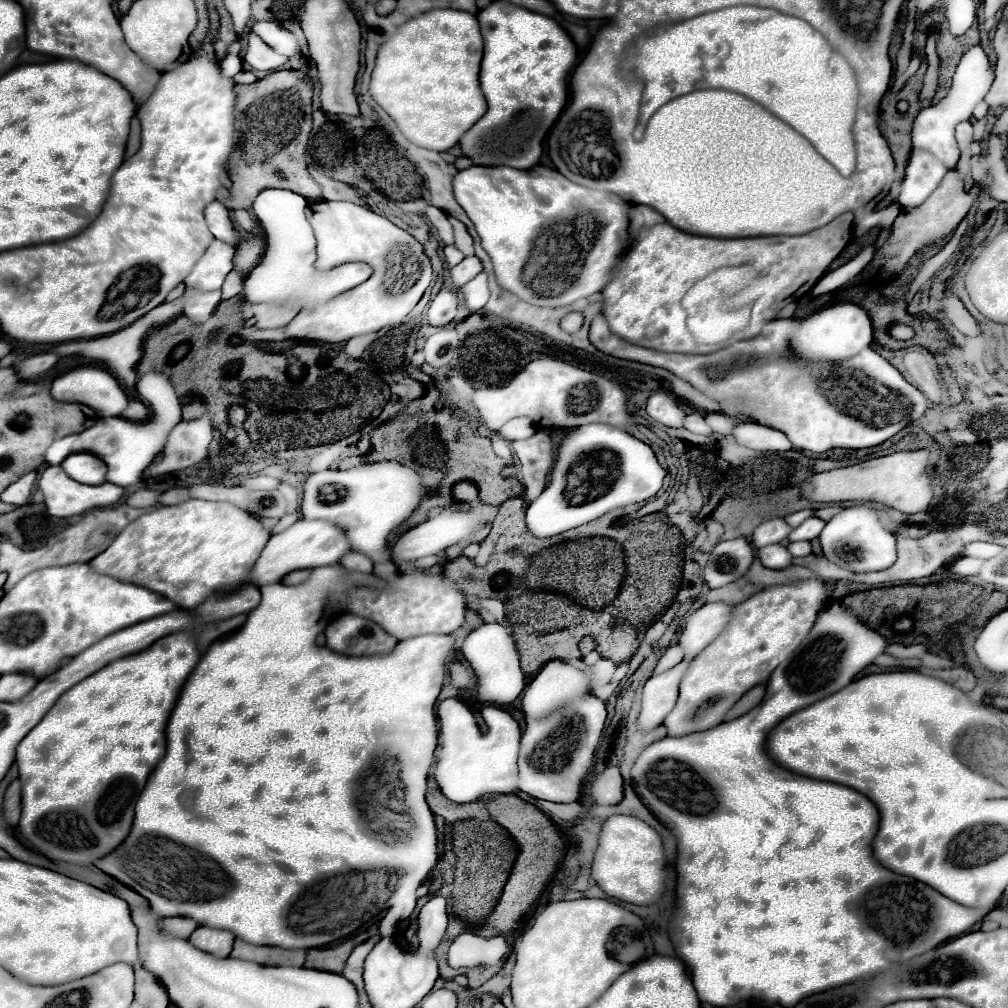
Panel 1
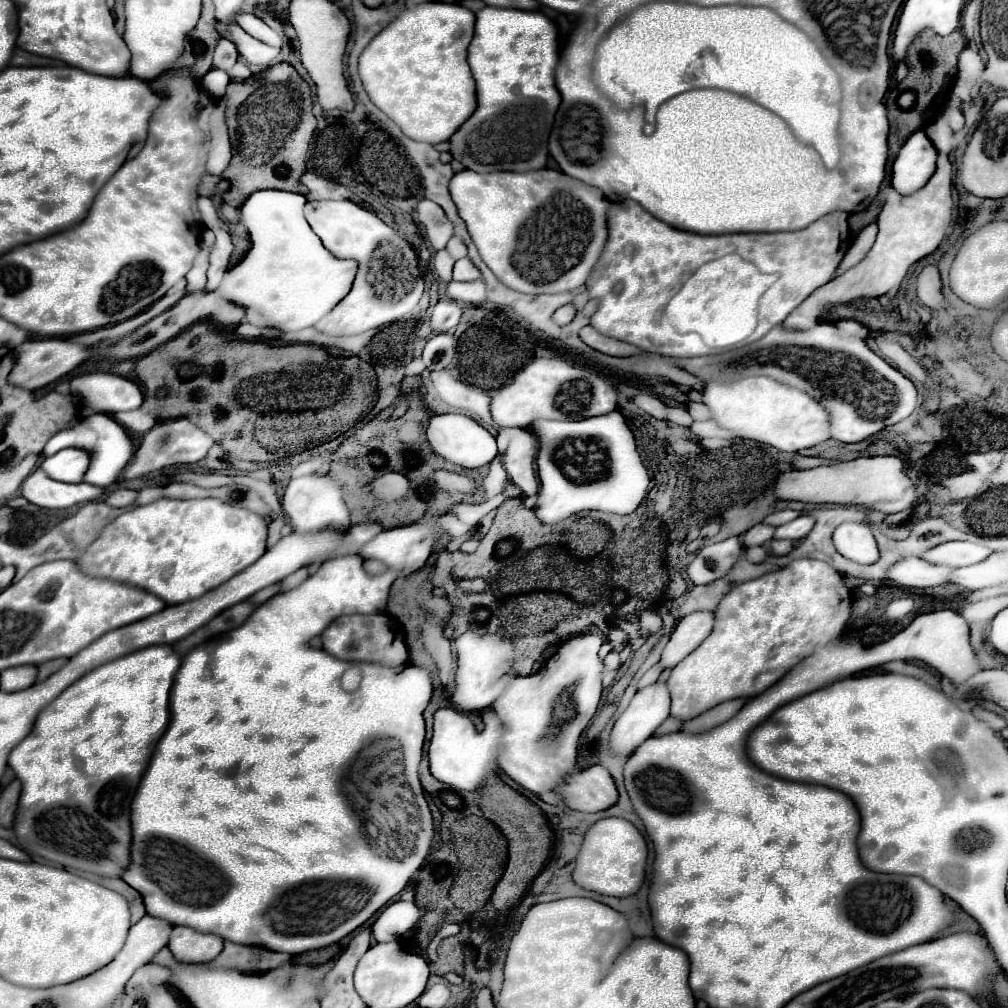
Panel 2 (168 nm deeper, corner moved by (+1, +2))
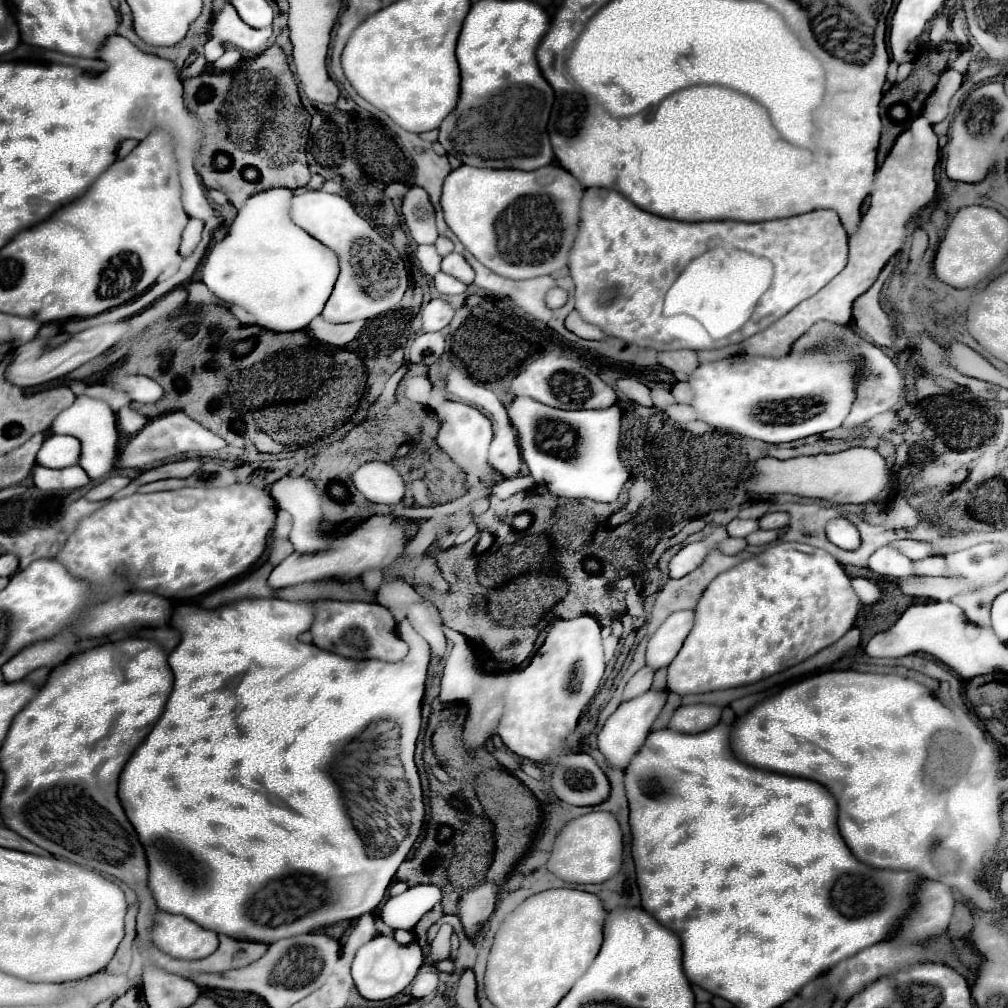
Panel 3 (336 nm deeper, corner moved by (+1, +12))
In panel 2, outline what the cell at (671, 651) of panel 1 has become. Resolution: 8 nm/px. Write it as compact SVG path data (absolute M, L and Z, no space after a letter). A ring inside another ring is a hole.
M655 664L653 668L649 668L645 674L643 674L643 678L637 682L637 690L641 690L641 688L645 688L645 686L649 686L649 684L653 684L657 678L659 678L659 674L661 674L661 666L659 664Z

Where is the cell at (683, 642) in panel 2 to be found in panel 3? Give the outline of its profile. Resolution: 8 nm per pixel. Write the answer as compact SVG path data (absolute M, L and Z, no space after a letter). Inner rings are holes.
M681 610L669 616L647 644L647 664L653 670L669 666L671 660L681 650L685 638L689 636L693 624L695 624L693 610Z

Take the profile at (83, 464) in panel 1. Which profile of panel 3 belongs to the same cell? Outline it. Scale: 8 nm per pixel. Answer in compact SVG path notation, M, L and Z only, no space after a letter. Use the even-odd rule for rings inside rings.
M47 436L39 454L37 464L45 468L69 468L79 462L81 444L73 436Z

